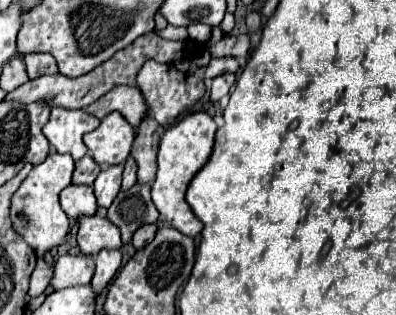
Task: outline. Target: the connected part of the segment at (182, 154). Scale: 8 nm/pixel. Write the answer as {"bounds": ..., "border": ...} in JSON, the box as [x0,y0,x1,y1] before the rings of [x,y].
{"bounds":[151,112,215,236],"border":[[[205,112],[187,114],[177,124],[169,126],[163,140],[160,141],[157,152],[157,173],[154,183],[151,185],[151,197],[153,204],[157,206],[159,214],[167,220],[169,226],[181,230],[187,236],[197,236],[203,230],[203,222],[193,214],[191,206],[185,200],[185,192],[193,176],[207,164],[213,144],[215,144],[215,122]]]}

